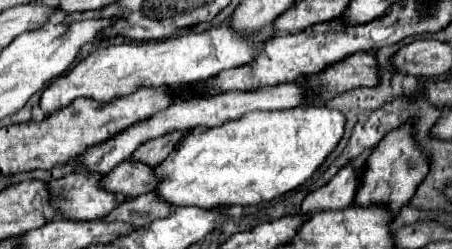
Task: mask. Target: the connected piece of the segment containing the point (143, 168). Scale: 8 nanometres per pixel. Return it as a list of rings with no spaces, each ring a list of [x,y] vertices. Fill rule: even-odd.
[[[126,160],[118,164],[110,174],[102,178],[102,188],[108,192],[118,192],[126,198],[138,198],[148,194],[156,186],[156,176],[150,166]]]

